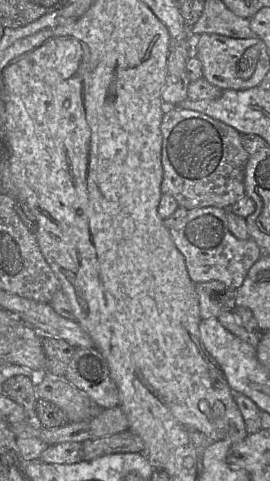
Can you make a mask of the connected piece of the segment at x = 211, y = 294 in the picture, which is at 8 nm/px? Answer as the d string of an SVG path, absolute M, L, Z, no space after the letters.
M220 281L196 283L195 289L199 296L201 319L218 318L221 313L233 311L236 307L237 290Z

